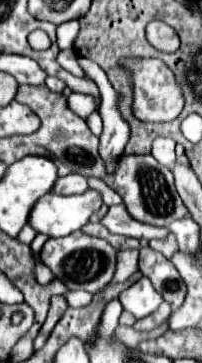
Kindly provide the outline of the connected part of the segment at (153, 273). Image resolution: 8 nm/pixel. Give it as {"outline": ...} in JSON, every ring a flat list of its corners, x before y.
{"outline":[[87,223,83,227,83,233,89,235,97,235,103,237,105,241,109,241,113,247,117,249,129,249,135,247,139,249,139,271,151,279,153,287,163,295,163,299,173,307,181,307,183,299,185,299,185,283,179,275,179,271,175,269,175,265,165,259,161,253,153,251,149,247,147,241,139,241,139,239,127,239,127,237,117,237,111,235,107,229,103,229,99,223]]}

